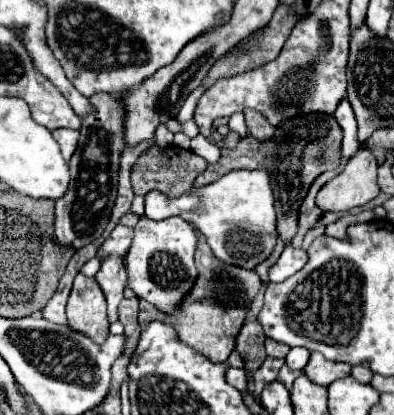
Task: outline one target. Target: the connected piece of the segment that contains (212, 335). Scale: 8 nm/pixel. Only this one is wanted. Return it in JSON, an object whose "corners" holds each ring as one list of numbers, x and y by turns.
{"corners":[[195,229,197,235,197,249,195,249,195,265,197,265,197,279,193,289,181,299,175,313,163,313,155,305,151,305,145,299,139,299,139,327,145,329,151,321,163,321,175,327,179,339,193,347,197,353,205,355,213,363,223,363,229,353,235,347,235,337,243,327,245,315,255,299,255,295,261,289,261,279,255,271,245,271,237,265,227,265,219,261,209,245,203,233]]}

